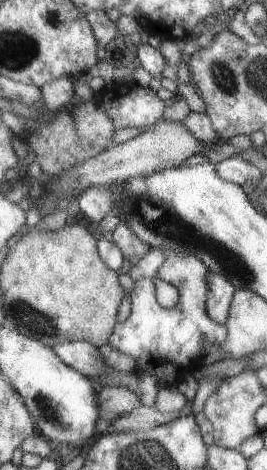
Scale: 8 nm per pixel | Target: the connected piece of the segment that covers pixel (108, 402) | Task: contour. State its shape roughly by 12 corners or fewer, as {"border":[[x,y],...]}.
{"border":[[97,385],[100,417],[94,436],[118,416],[141,406],[136,391]]}

